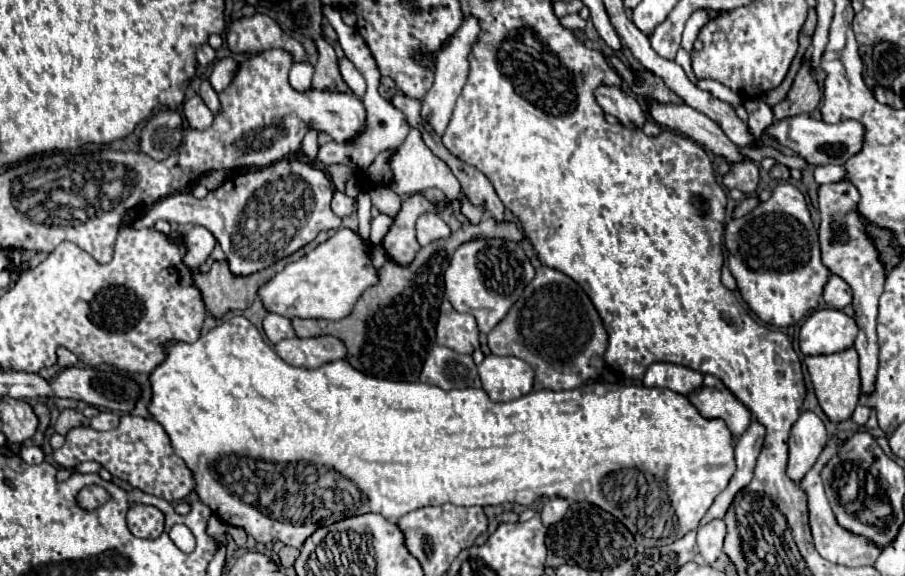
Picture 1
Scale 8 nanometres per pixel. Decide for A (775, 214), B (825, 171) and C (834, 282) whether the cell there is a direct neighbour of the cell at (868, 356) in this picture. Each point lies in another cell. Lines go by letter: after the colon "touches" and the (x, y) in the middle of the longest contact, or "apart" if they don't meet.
A: touches (820, 253)
B: touches (830, 182)
C: touches (847, 284)

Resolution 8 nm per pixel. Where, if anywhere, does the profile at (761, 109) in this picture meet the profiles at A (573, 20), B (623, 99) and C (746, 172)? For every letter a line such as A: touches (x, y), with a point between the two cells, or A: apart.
A: apart
B: apart
C: apart

